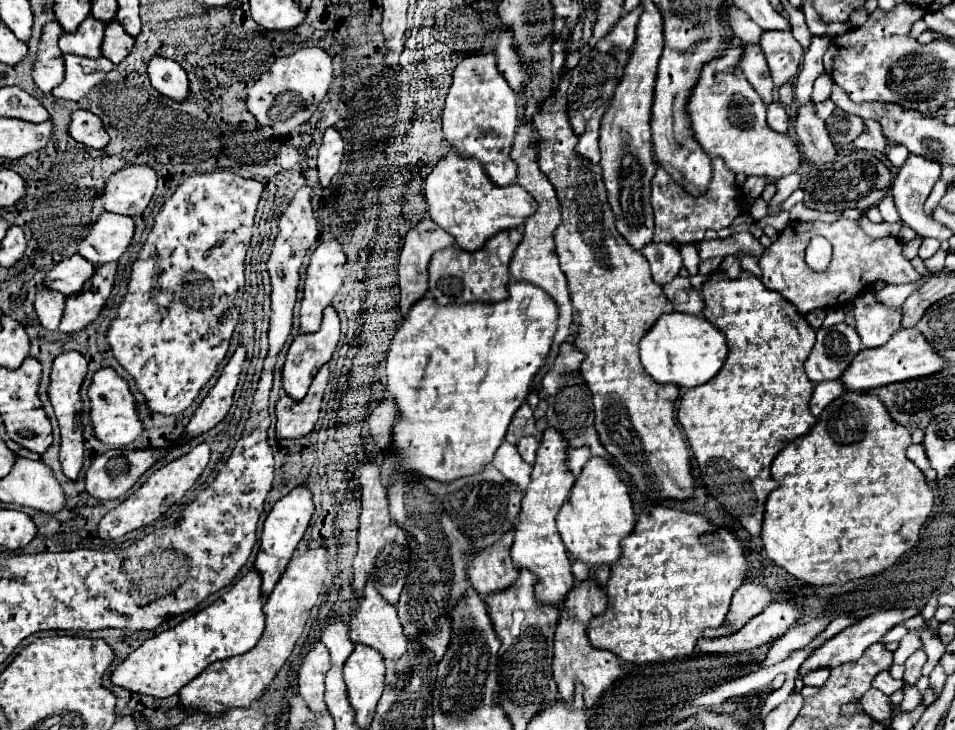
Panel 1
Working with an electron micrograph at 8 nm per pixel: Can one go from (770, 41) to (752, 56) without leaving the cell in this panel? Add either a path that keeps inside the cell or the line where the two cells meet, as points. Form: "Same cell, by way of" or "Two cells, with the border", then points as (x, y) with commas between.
Two cells, with the border (758, 44), (760, 46), (760, 49), (764, 52), (764, 57), (767, 59), (768, 69), (771, 73), (771, 78), (774, 84), (774, 101)

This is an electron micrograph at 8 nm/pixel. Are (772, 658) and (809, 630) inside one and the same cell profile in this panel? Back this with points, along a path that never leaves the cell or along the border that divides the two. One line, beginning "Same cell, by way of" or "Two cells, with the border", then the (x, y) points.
Same cell, by way of (791, 640)

